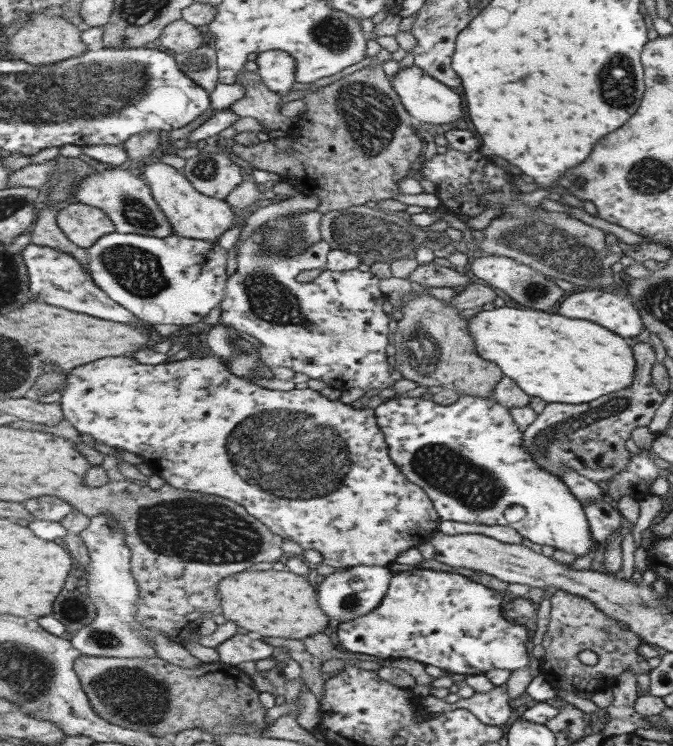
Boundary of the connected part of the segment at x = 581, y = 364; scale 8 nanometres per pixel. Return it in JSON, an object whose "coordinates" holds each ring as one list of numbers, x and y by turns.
{"coordinates":[[504,306,483,308,469,322,479,355,497,363,504,376,515,379,527,394,537,396,547,403,581,404,594,401,626,389,637,372,633,345,627,339,607,330,607,327,599,326,596,322,587,322,587,319,569,318,559,312,551,314,519,306]]}

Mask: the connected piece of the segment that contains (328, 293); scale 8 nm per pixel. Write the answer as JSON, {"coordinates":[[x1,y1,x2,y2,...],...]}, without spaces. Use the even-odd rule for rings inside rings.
{"coordinates":[[273,221,267,222,254,230,236,248,237,269,228,278,226,298,221,304,221,319,219,324,233,326,245,332,262,343,257,347,261,351,262,359,269,366,286,366,294,372,306,374,310,378,317,378,335,388,347,386,351,380,355,388,368,390,370,388,389,388,392,386,389,376,389,360,387,360,387,346,389,340,389,316,383,310,385,294,379,290,378,275,371,270,349,270,339,272,328,266,328,254,332,249,330,243,323,240,315,242,303,254,271,254,265,250,267,235,273,231],[303,270,321,270,316,280,297,282,297,276]]}

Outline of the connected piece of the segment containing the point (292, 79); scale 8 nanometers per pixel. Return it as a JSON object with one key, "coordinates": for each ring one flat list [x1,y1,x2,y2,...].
{"coordinates":[[273,49,259,53,254,62,262,82,274,92,287,94,298,83,297,59,287,51]]}

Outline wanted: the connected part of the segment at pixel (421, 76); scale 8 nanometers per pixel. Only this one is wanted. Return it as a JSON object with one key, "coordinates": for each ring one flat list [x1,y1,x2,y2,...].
{"coordinates":[[413,64,408,68,398,70,392,79,392,86,412,116,423,123,442,125,455,122,463,116,461,96,419,66]]}

